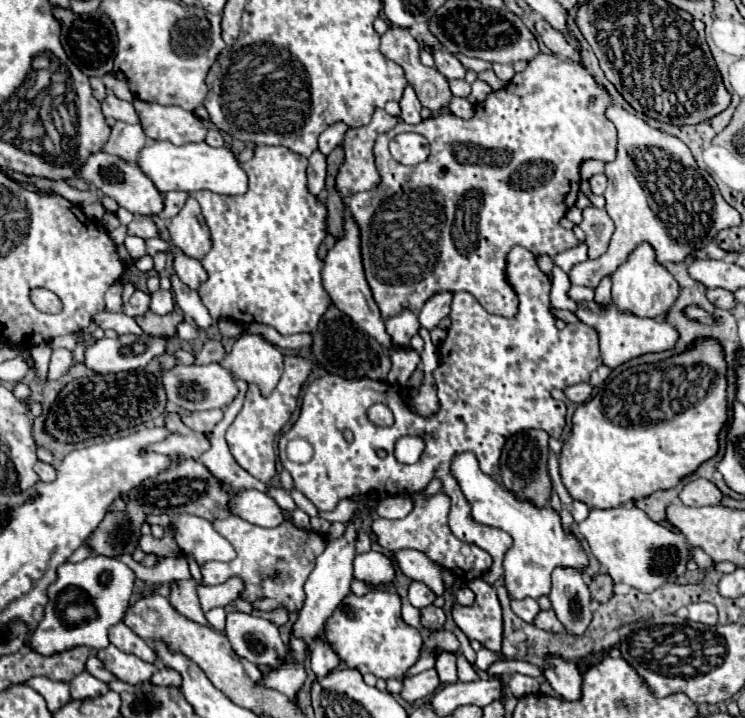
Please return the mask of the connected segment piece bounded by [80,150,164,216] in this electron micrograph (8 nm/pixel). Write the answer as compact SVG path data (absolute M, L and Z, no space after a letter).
M104 150L100 152L92 152L86 162L80 168L80 178L84 178L86 182L94 184L102 194L114 198L118 202L118 206L130 210L132 214L140 214L140 216L156 216L164 210L164 198L158 192L158 188L154 186L154 182L142 172L142 168L138 166L138 162L126 162L118 156L112 156Z

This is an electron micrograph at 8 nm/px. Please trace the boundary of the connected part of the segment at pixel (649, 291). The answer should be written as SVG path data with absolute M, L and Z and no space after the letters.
M640 244L626 260L626 264L622 264L612 274L612 302L624 314L634 314L640 318L658 318L670 312L678 294L680 294L678 282L664 266L656 264L650 244Z

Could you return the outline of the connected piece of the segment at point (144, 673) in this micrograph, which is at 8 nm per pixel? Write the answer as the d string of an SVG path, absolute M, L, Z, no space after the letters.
M108 646L100 652L96 652L96 656L102 660L102 664L122 682L126 684L142 684L148 682L152 678L154 672L158 672L158 666L152 662L144 662L134 654L126 654L122 650L118 650L116 646Z

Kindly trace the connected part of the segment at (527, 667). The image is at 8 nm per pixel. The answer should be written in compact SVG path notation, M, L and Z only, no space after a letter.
M498 660L486 670L486 674L490 674L490 676L512 676L516 672L518 674L528 674L528 676L542 676L540 666L520 662L520 660Z

